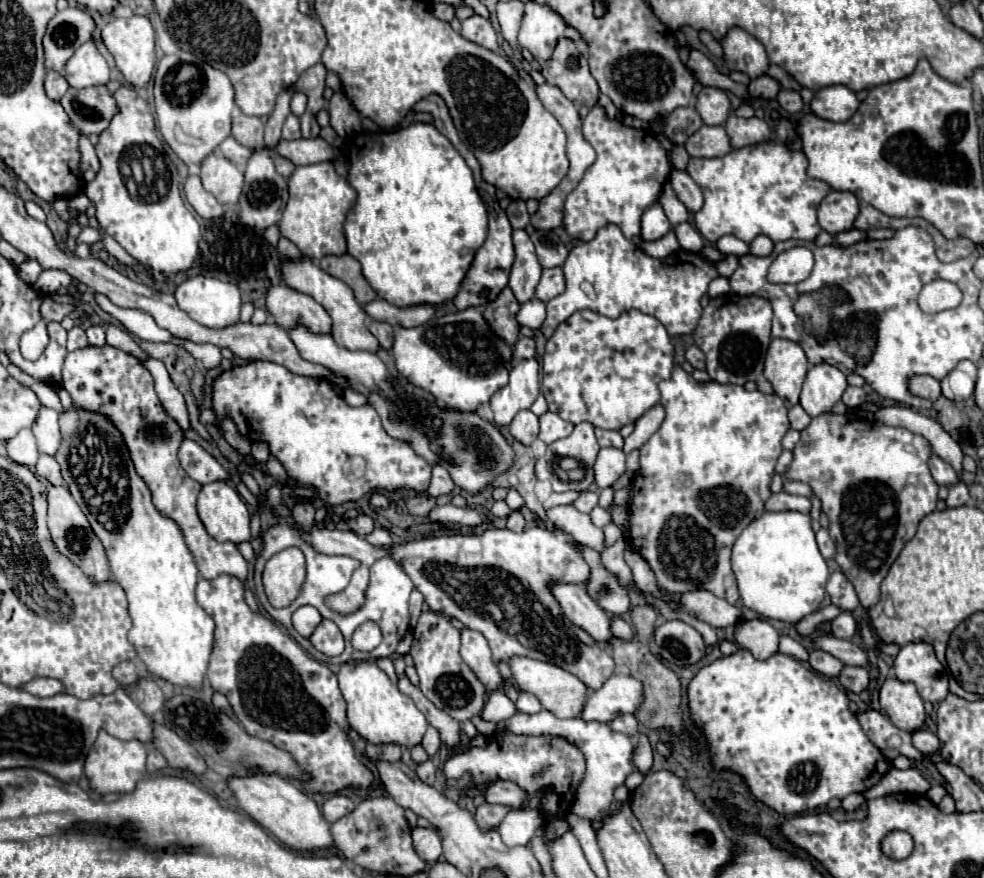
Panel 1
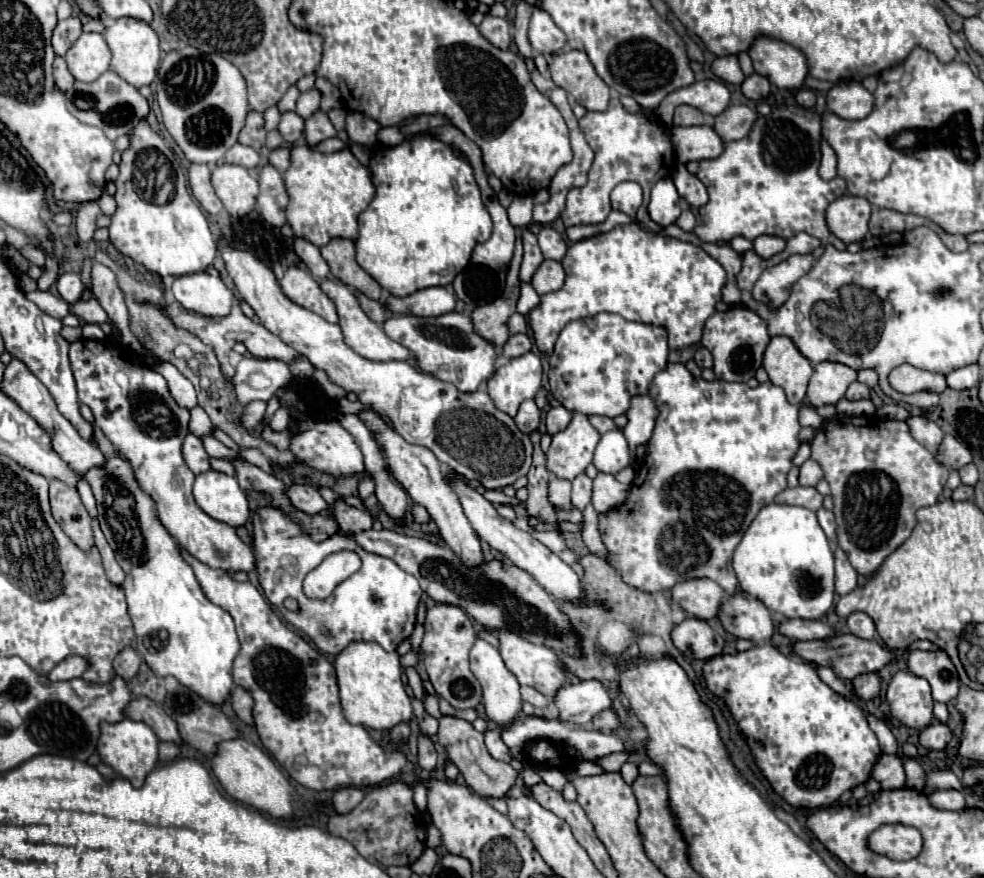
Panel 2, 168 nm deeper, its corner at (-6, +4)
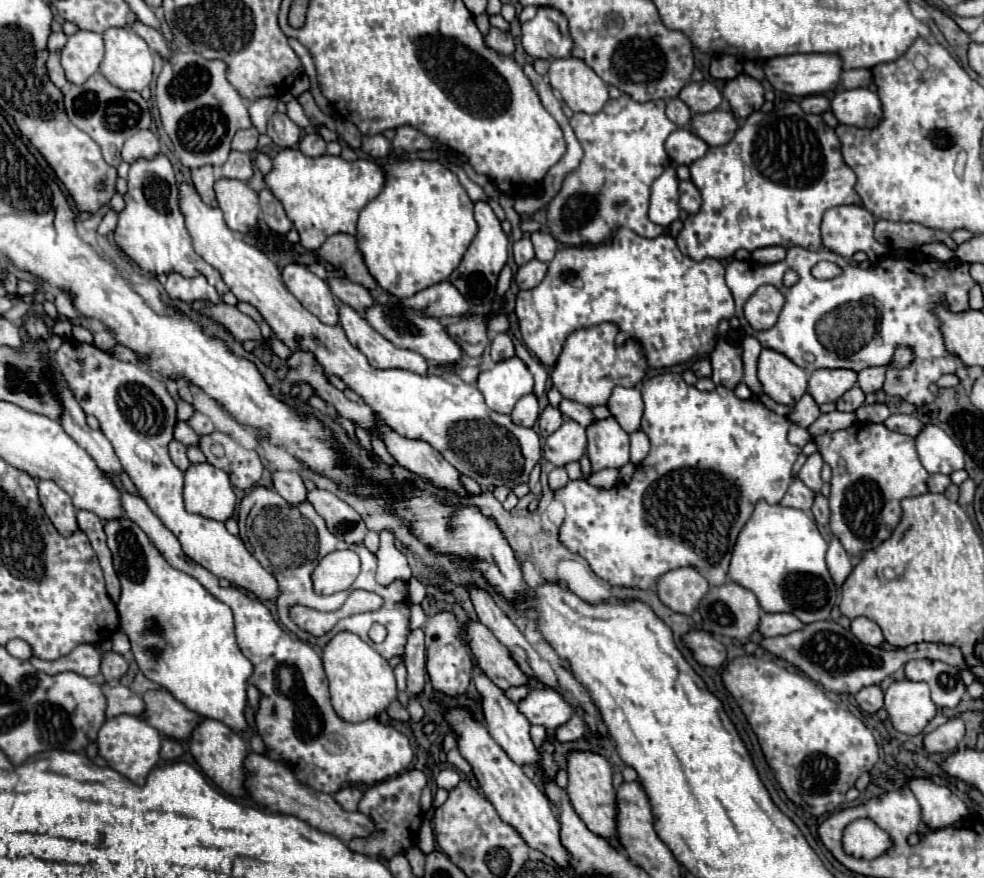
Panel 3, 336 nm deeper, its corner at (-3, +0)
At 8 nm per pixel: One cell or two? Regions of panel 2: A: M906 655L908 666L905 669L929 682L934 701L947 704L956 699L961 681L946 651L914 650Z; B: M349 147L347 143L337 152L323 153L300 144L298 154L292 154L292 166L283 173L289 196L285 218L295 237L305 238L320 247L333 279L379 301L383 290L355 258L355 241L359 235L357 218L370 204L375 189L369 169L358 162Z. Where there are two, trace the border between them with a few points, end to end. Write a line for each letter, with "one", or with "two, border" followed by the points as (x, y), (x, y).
A: one
B: two, border (354, 241), (348, 238), (334, 237), (320, 247)

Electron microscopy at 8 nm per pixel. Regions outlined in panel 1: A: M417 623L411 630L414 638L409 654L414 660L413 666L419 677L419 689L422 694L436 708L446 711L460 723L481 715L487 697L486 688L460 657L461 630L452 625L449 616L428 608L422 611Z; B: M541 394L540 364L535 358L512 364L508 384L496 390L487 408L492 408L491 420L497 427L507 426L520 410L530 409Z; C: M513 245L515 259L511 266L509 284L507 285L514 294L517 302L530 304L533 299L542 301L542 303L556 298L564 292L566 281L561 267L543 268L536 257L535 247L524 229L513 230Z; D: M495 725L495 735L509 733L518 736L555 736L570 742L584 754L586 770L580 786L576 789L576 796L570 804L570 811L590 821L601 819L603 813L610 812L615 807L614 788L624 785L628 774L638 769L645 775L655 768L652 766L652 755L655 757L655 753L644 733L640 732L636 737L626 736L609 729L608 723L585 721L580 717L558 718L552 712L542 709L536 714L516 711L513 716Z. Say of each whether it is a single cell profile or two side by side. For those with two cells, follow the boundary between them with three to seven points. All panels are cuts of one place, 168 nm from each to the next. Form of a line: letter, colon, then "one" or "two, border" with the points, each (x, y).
A: one
B: one
C: two, border (543, 268), (533, 292), (535, 298)
D: two, border (636, 737), (631, 759), (637, 768)

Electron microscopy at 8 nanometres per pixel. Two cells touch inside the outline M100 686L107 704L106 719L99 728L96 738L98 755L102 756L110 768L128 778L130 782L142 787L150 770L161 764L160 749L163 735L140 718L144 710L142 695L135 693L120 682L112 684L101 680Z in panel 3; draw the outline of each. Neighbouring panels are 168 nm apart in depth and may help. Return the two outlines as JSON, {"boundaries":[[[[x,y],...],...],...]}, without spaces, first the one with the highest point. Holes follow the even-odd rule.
{"boundaries":[[[[101,680],[100,686],[107,701],[105,710],[106,719],[119,716],[120,714],[140,717],[141,713],[143,713],[144,703],[142,695],[135,693],[120,682],[112,684]]],[[[120,714],[119,716],[105,719],[105,722],[99,728],[96,738],[98,755],[102,756],[110,768],[128,778],[130,782],[142,787],[150,770],[161,764],[162,737],[162,733],[159,733],[158,730],[140,717]]]]}

